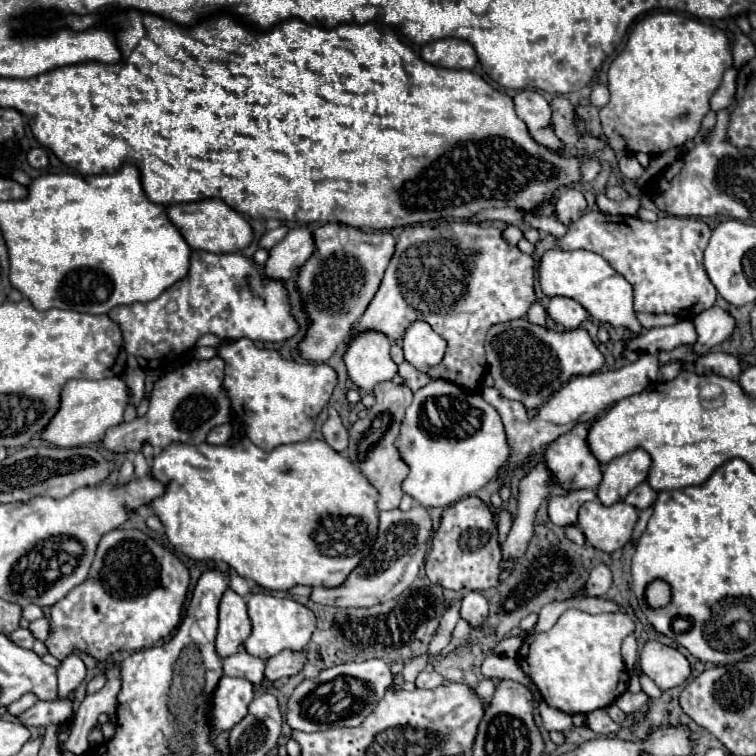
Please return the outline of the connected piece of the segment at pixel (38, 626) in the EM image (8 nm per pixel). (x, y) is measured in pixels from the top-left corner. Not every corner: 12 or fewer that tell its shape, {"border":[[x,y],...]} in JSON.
{"border":[[36,619],[28,629],[36,639],[48,637],[48,619]]}

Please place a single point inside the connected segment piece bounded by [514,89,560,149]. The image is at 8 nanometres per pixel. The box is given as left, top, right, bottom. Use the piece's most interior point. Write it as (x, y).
(532, 108)

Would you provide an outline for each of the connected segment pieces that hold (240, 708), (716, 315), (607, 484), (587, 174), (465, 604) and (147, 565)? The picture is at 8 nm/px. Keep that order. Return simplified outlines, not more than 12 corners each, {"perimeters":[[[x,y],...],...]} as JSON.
{"perimeters":[[[222,675],[208,725],[230,731],[254,699],[252,683]],[[714,305],[694,317],[694,349],[704,355],[732,337],[736,321]],[[636,447],[604,467],[600,503],[622,501],[646,481],[652,457]],[[600,161],[582,163],[582,181],[594,179],[602,171]],[[466,593],[460,605],[460,617],[482,625],[488,613],[488,601],[482,593]],[[140,529],[100,539],[46,649],[106,661],[170,637],[188,569]]]}

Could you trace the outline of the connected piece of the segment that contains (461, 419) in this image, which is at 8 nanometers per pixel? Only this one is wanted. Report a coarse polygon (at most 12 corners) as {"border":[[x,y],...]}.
{"border":[[444,379],[414,393],[402,491],[448,507],[510,455],[498,411]]}

